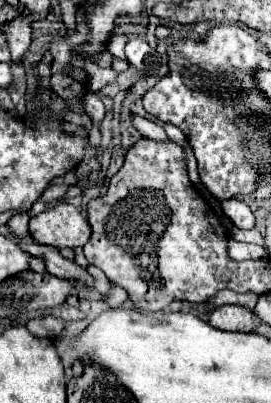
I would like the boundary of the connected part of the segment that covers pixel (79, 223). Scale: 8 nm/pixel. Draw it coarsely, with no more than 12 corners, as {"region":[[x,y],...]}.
{"region":[[66,200],[30,220],[30,236],[54,248],[90,240],[90,224]]}

